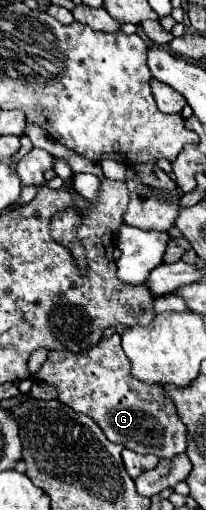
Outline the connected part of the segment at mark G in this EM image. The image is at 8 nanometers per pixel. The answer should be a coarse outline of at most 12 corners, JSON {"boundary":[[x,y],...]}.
{"boundary":[[121,337],[49,351],[33,375],[111,443],[185,453],[159,385],[129,375]]}

